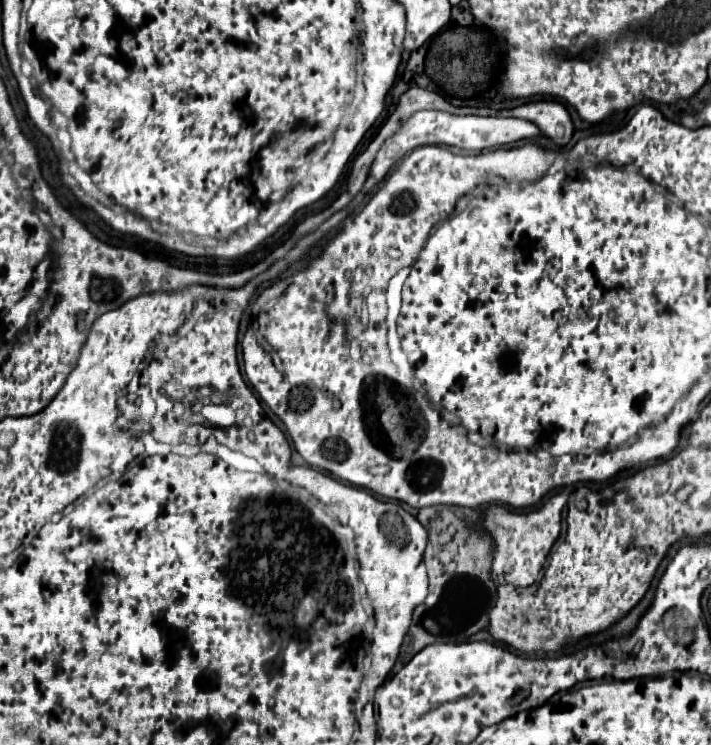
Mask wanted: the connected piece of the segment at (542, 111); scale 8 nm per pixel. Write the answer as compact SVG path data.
M543 100L543 102L527 102L513 110L485 110L485 116L513 116L523 118L533 124L537 124L545 136L549 136L557 146L567 146L573 136L573 124L569 118L569 112L563 104L555 100Z

